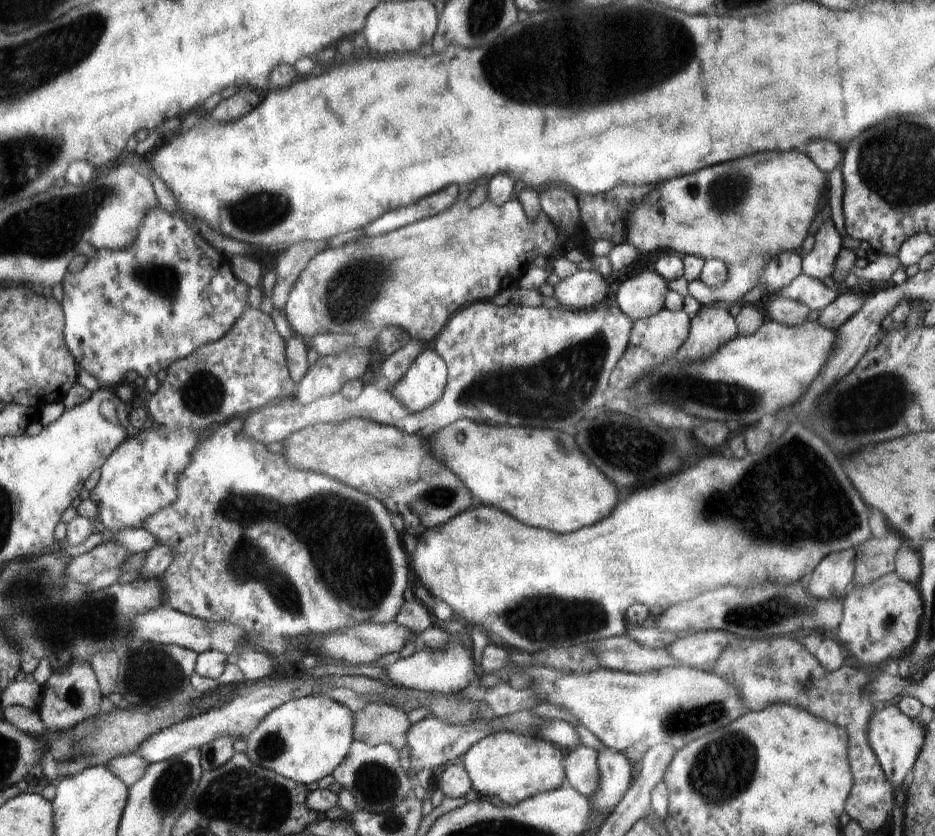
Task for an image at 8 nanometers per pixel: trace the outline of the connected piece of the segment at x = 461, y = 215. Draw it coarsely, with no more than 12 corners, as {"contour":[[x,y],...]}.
{"contour":[[517,198],[461,201],[317,252],[293,333],[426,344],[566,236]]}

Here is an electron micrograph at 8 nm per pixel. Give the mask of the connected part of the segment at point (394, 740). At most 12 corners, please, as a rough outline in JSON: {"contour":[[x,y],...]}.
{"contour":[[368,703],[353,712],[356,740],[407,746],[408,713]]}

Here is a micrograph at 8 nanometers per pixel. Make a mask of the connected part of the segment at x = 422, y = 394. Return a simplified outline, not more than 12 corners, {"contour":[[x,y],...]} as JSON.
{"contour":[[423,348],[388,392],[412,412],[447,388],[447,361]]}

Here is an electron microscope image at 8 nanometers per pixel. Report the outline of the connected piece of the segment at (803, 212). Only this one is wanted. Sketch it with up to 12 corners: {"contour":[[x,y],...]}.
{"contour":[[760,152],[664,182],[640,254],[727,265],[802,246],[826,173]]}

